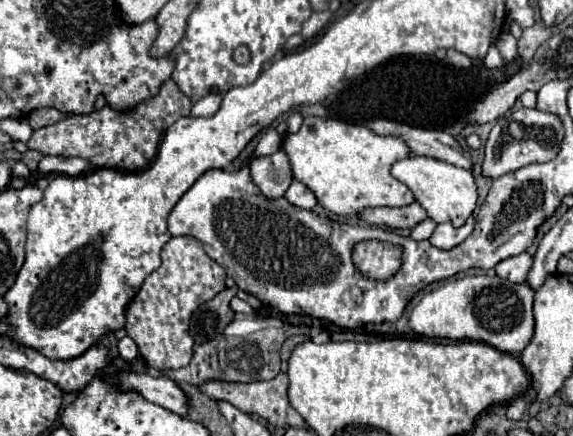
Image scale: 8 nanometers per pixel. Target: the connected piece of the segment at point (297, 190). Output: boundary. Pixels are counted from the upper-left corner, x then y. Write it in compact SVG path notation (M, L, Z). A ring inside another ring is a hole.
M292 181L292 185L288 187L286 195L284 195L292 205L302 207L302 209L314 209L314 205L318 203L314 193L300 181Z

